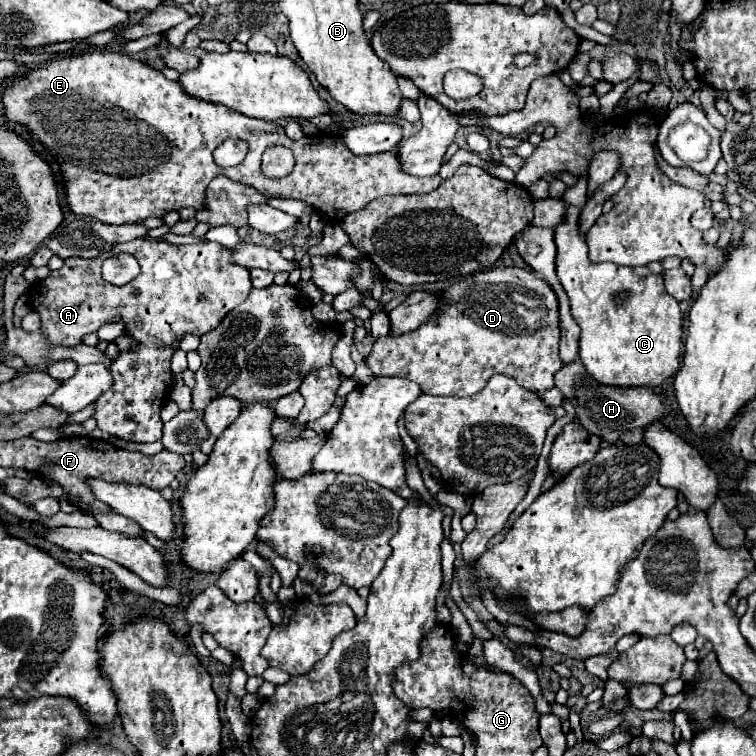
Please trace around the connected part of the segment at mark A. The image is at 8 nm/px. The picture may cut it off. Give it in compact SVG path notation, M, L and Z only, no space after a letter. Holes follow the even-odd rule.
M142 237L142 239L116 245L112 251L96 259L70 257L64 261L62 269L52 271L46 279L30 287L28 297L32 301L32 309L40 315L40 321L42 321L40 331L48 345L66 345L66 347L78 345L82 343L84 335L98 331L102 323L114 321L114 319L124 321L128 335L132 335L140 343L138 349L120 353L110 367L114 375L114 385L112 389L108 389L108 393L104 393L104 397L100 397L100 401L94 401L96 405L94 419L98 421L98 429L106 431L112 437L126 439L126 441L140 441L140 443L152 443L162 437L160 409L172 389L170 359L172 359L174 349L178 349L178 339L184 333L204 335L208 329L214 329L228 311L238 307L248 297L252 289L248 267L236 265L230 259L232 259L232 249L220 243L206 241L206 243L192 243L192 245L172 245L164 239ZM120 251L134 255L142 271L130 283L116 287L102 279L100 265L102 265L102 259L106 259L108 255L116 255Z

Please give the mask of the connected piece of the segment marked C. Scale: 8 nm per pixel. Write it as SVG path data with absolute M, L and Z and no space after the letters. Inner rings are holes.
M568 205L568 219L564 219L560 223L560 227L554 229L554 239L556 239L556 247L558 247L558 255L556 255L556 275L568 295L568 301L570 301L570 311L572 311L572 317L576 319L578 327L582 329L580 333L580 361L586 369L588 375L592 375L598 383L602 385L610 385L610 387L658 387L662 385L666 379L670 379L678 369L680 369L680 347L682 347L682 313L680 313L680 307L678 307L678 301L674 297L670 297L666 291L664 291L664 283L662 283L662 275L654 275L648 271L648 267L624 267L624 265L616 265L616 263L592 263L588 259L588 247L586 247L586 241L584 241L584 235L578 233L576 229L576 221L578 221L578 215L580 215L580 209ZM620 291L626 291L628 293L628 299L624 303L614 303L612 297L614 293L620 293Z

